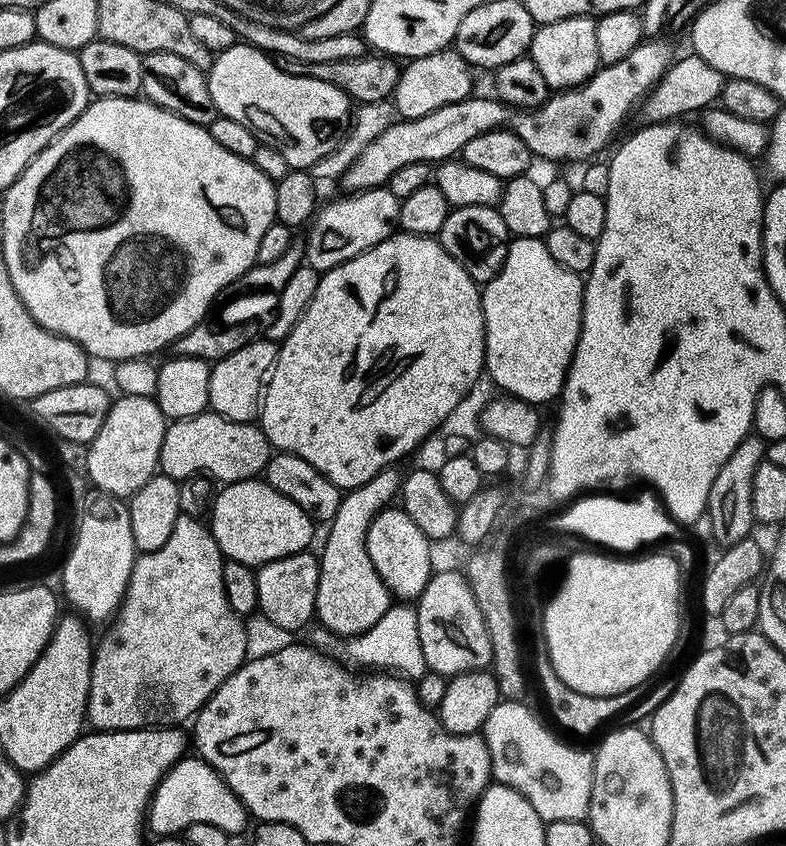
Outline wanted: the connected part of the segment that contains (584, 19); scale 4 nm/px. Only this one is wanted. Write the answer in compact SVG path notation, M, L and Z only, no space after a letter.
M575 16L539 25L532 35L530 55L534 66L538 66L542 73L542 78L546 78L549 89L579 88L601 67L596 20L590 16Z

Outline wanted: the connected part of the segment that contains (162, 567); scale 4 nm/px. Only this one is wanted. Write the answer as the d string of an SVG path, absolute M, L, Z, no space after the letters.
M181 514L178 518L178 522L174 522L174 530L170 534L170 539L167 540L166 546L162 546L158 550L153 552L142 552L139 553L132 567L132 573L128 579L128 585L124 591L124 596L120 600L120 607L117 608L115 616L112 617L110 623L107 625L108 633L105 634L101 640L95 645L94 651L92 653L92 673L90 674L90 684L89 684L89 696L87 704L86 720L89 725L97 732L129 732L135 728L155 728L157 726L180 726L185 722L183 720L191 721L195 717L196 713L199 712L200 707L206 703L207 700L213 696L213 694L218 690L218 686L222 686L222 682L226 682L226 678L230 678L230 674L234 674L245 662L246 657L249 655L248 652L248 632L244 629L245 621L238 615L234 610L230 610L230 602L226 602L226 590L222 586L222 570L224 569L225 556L220 552L220 547L214 542L212 537L211 527L203 519L186 516Z

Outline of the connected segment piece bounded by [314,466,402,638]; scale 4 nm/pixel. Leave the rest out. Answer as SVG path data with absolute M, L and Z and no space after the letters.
M396 466L384 468L374 474L370 482L347 489L340 497L338 514L334 514L327 525L328 537L324 540L324 549L318 552L320 573L314 616L317 621L320 619L319 627L333 637L360 636L393 607L392 593L386 582L382 582L378 570L374 570L374 562L370 562L368 525L376 513L383 512L397 499L402 479L400 470Z

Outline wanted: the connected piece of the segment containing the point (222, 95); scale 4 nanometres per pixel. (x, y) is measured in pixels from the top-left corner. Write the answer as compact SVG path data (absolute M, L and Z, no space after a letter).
M243 42L232 44L226 50L217 53L206 75L207 89L210 90L217 113L233 118L254 133L257 141L279 150L292 170L311 169L312 165L326 155L330 150L330 144L325 141L329 128L342 121L345 123L352 112L352 101L336 86L309 76L286 74L280 69L279 63L267 53Z

